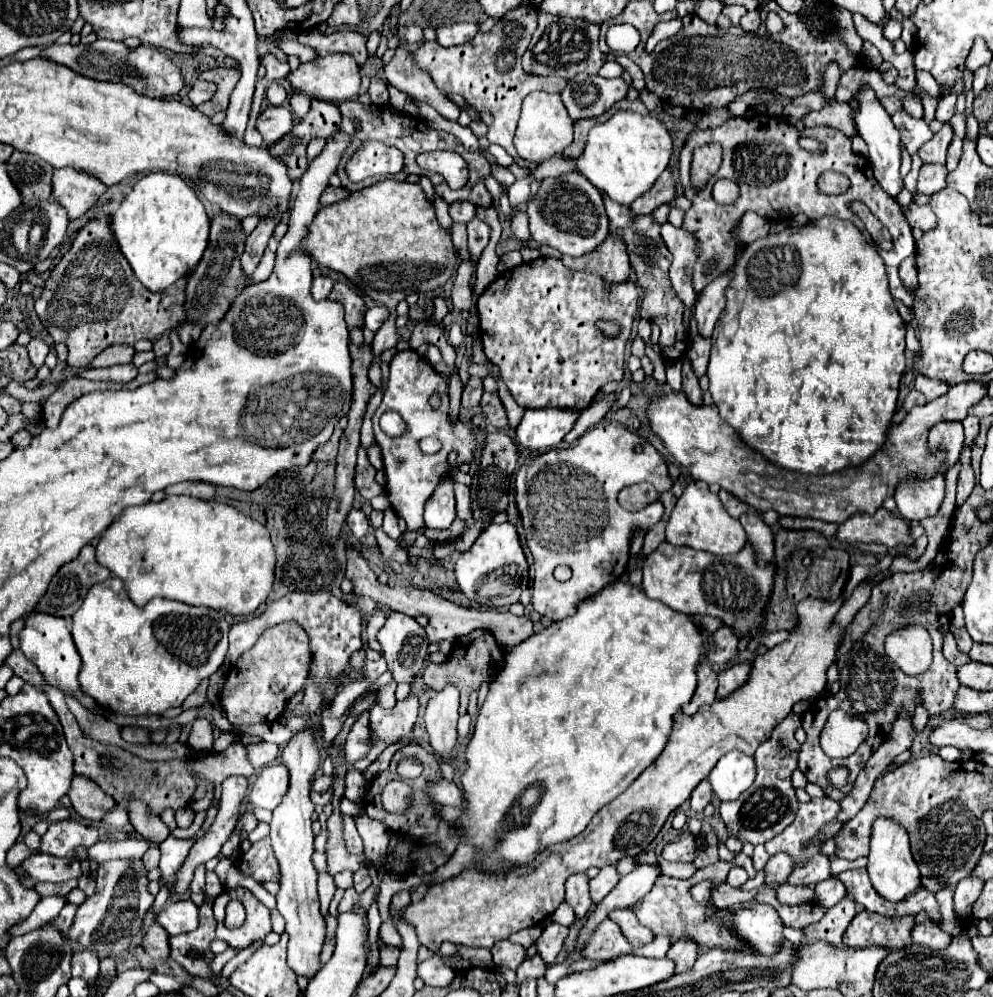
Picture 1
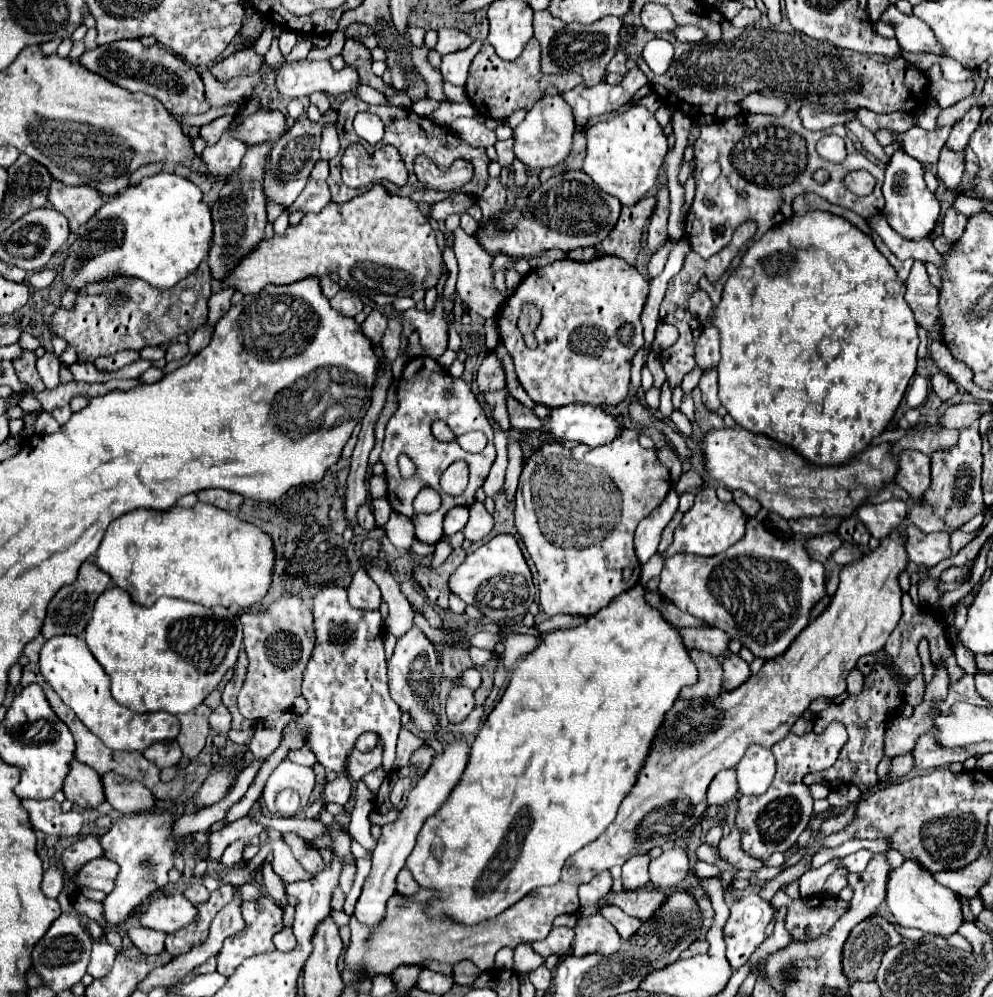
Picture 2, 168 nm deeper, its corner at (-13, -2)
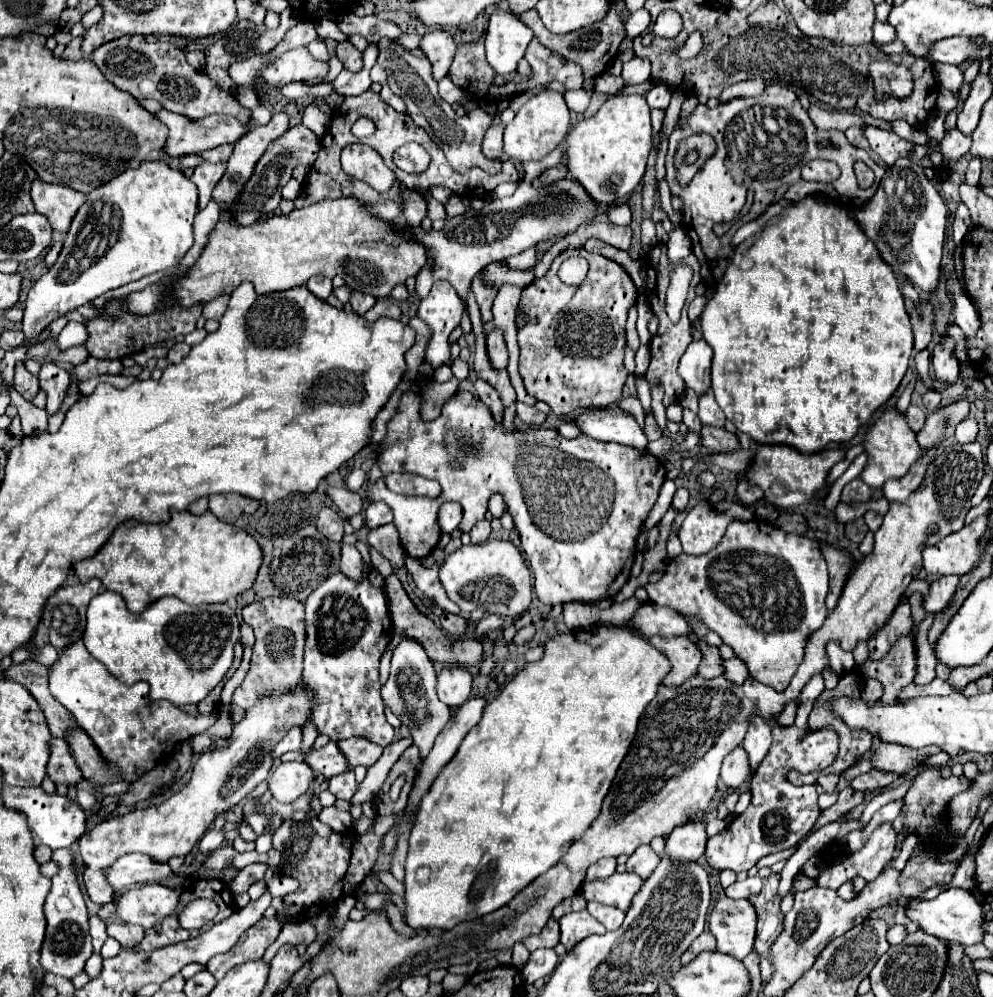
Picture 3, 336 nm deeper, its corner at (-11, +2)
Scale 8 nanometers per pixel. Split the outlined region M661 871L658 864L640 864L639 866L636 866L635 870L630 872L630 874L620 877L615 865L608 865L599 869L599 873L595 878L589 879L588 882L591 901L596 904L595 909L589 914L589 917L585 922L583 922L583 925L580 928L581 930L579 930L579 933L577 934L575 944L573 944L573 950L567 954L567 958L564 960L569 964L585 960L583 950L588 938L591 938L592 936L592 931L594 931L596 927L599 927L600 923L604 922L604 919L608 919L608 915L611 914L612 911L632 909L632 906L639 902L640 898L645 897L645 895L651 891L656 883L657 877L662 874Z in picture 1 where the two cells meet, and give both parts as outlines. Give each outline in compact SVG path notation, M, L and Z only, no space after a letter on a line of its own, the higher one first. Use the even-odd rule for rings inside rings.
M640 864L633 872L620 877L614 889L603 898L602 902L595 905L595 909L583 922L581 930L577 934L573 950L567 954L566 962L573 964L585 960L583 950L588 938L591 938L592 931L608 919L612 911L619 909L632 909L632 906L639 902L640 898L645 897L656 883L657 877L662 874L658 864Z
M608 865L599 869L599 873L595 878L589 879L588 882L591 901L595 904L602 902L603 898L607 897L607 894L614 889L619 880L620 875L615 865Z

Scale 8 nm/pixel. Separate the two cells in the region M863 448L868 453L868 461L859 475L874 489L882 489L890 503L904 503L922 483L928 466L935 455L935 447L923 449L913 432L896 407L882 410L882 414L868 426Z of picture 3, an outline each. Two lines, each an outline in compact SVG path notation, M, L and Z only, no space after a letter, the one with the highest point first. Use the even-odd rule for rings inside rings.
M896 407L882 410L882 414L868 426L863 448L868 453L868 461L859 475L874 489L882 489L888 480L900 480L917 465L923 454L923 447L918 444L917 434L913 432Z
M935 447L923 449L920 461L912 471L900 480L888 480L882 488L886 500L890 503L904 503L922 483L923 476L926 474L928 466L932 463L935 455Z

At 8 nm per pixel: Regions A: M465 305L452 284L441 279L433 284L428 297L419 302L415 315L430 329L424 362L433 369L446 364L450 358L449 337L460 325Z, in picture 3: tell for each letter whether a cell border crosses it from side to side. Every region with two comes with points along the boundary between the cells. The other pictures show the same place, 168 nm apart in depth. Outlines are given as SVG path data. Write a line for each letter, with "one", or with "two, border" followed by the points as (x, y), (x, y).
A: one

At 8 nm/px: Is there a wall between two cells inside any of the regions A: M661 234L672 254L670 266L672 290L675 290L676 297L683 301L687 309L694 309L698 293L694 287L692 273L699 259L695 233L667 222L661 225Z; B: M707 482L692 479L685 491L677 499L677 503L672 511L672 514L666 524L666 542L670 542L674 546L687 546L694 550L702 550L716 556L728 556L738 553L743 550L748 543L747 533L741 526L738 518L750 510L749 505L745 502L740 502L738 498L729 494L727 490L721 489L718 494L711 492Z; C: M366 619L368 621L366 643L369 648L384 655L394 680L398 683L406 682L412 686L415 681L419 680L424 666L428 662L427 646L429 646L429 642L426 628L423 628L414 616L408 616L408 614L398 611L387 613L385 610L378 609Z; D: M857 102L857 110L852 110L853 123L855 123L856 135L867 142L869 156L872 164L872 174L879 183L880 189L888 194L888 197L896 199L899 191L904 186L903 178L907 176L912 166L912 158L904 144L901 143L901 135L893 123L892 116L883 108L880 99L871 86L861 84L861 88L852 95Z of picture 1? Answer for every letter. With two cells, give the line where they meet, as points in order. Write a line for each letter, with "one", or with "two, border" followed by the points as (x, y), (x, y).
A: one
B: two, border (718, 494), (724, 509), (737, 519)
C: two, border (387, 613), (384, 622), (376, 633), (376, 640), (382, 652)
D: two, border (900, 142), (898, 145), (900, 155), (898, 173), (902, 179)

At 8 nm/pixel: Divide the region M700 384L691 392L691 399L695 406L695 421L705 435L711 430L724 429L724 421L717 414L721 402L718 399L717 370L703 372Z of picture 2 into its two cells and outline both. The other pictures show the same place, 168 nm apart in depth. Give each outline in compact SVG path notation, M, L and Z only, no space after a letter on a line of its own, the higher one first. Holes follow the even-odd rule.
M715 369L703 373L698 386L701 390L702 402L707 410L716 412L721 405L718 399L718 373Z
M697 387L693 390L694 391L691 392L691 399L695 406L695 421L702 433L705 435L711 432L711 430L724 429L724 421L717 412L707 410L707 408L704 407L700 388Z

